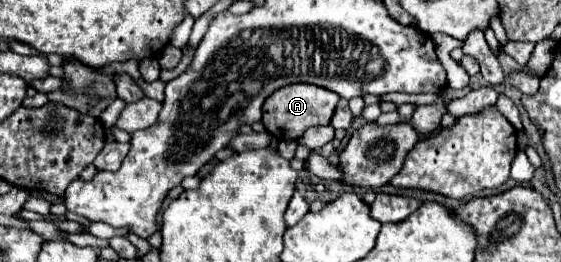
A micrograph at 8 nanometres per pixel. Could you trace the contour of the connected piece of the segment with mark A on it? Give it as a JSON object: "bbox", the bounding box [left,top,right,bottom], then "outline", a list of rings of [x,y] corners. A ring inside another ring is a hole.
{"bbox":[261,83,339,141],"outline":[[[307,83],[287,85],[287,87],[277,89],[273,95],[269,95],[269,99],[265,99],[261,123],[265,125],[267,133],[273,135],[277,141],[299,139],[309,127],[329,125],[333,111],[337,107],[337,101],[339,101],[337,93],[317,87],[317,85],[307,85]]]}

